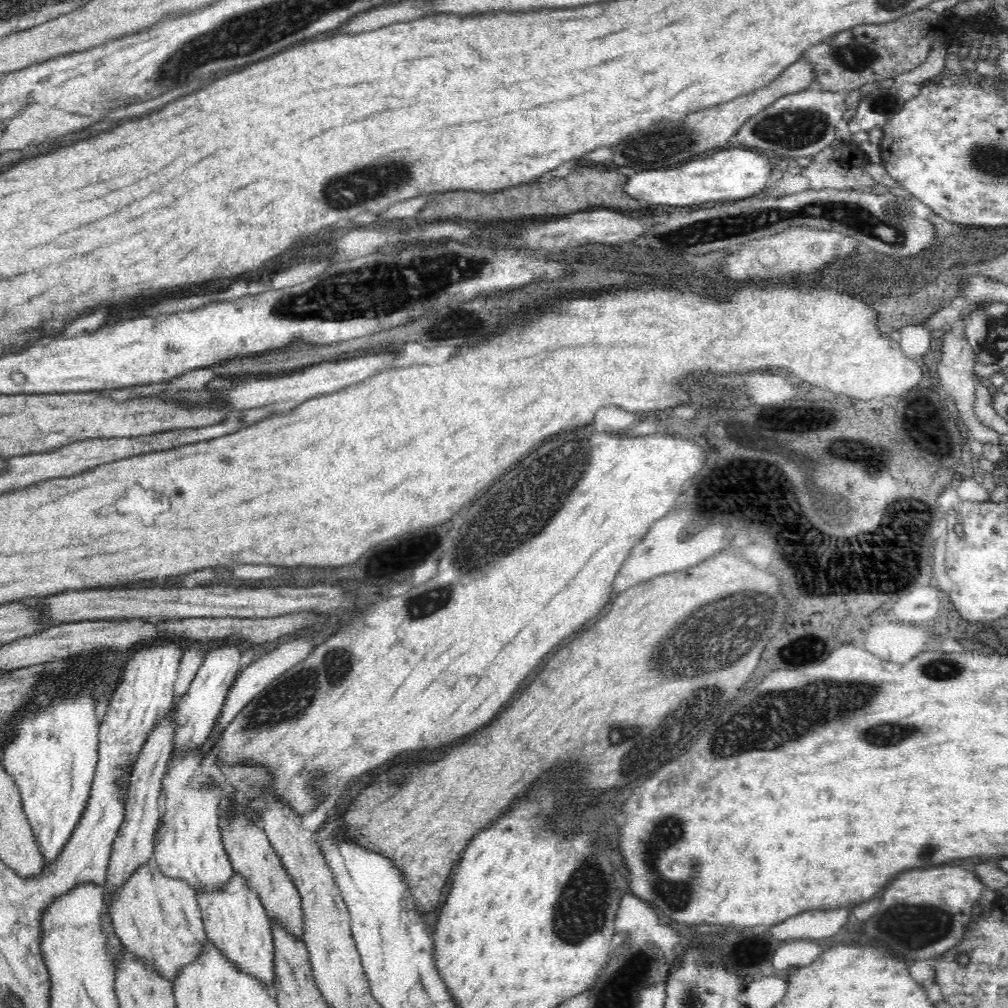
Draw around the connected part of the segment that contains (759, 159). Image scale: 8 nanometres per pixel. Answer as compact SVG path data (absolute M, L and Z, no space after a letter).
M724 150L704 160L688 161L672 168L656 168L630 174L623 186L624 192L648 204L662 206L695 207L702 202L737 201L764 190L771 182L770 172L774 168L769 154L756 150Z

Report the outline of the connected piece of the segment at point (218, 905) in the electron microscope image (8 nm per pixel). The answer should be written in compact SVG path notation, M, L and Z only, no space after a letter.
M232 874L230 882L224 884L222 890L216 892L196 892L203 925L208 942L235 964L242 973L258 978L266 985L271 996L274 996L274 939L272 938L271 922L267 918L265 908L258 895L248 888L245 878Z

